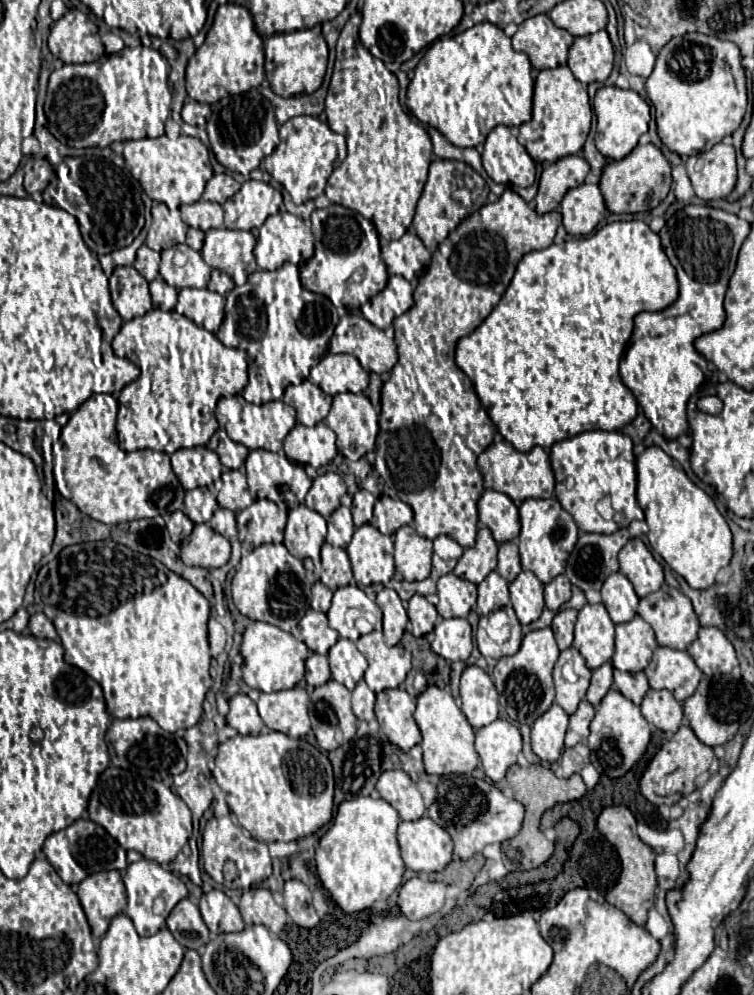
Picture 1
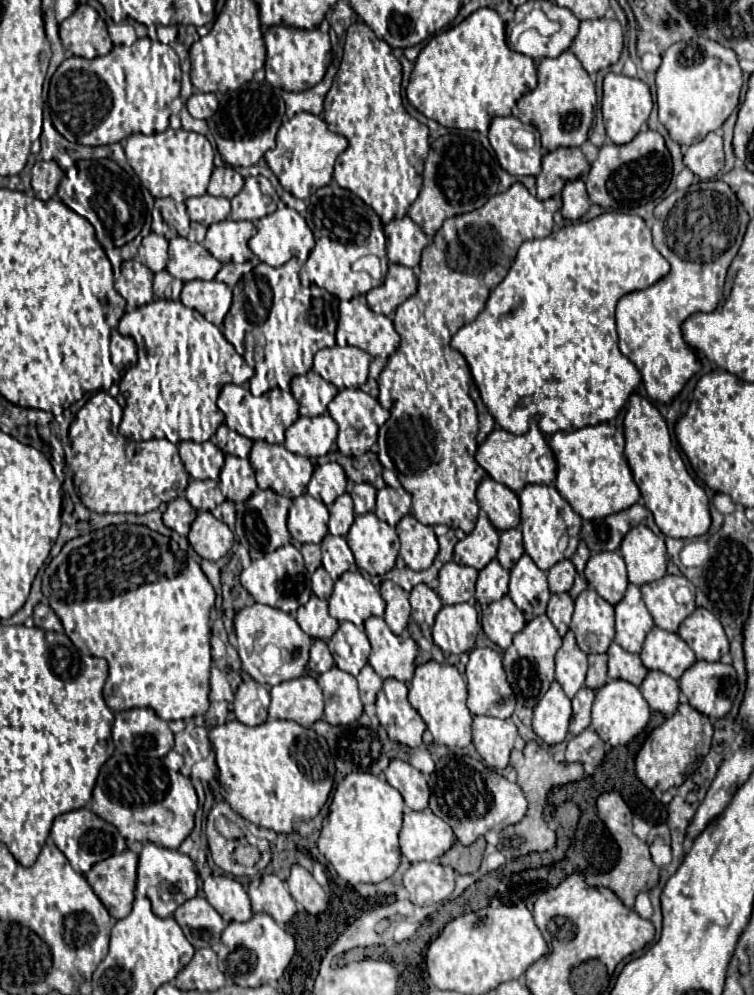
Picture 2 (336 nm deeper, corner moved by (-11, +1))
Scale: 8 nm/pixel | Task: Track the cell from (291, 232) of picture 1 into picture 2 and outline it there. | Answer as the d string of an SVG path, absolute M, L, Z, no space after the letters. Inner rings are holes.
M280 205L274 213L258 219L256 229L258 229L258 233L248 241L248 245L250 245L252 253L260 261L264 261L264 263L268 263L272 267L284 265L290 257L298 257L300 263L304 263L308 259L312 247L315 246L314 235L310 231L310 227L306 225L306 221L300 217L298 211L294 211L294 209L286 207L286 205Z

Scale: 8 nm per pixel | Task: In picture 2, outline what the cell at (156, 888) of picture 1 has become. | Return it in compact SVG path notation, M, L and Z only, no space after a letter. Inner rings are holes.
M144 843L140 861L138 861L136 889L150 899L152 911L158 917L170 917L176 911L176 907L180 907L184 901L188 901L196 895L198 883L196 883L194 863L188 855L184 855L176 849L166 849L166 847L154 845L154 843Z

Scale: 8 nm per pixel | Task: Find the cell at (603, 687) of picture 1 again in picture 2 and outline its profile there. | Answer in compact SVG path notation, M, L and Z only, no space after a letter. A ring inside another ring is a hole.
M588 655L588 675L586 675L586 687L590 689L600 689L606 679L608 679L608 673L606 673L606 655Z

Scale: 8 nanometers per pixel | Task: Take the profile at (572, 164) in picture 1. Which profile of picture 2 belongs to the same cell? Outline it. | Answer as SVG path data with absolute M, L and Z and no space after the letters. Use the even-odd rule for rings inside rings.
M560 147L556 151L550 151L542 159L542 171L536 175L536 189L540 199L550 199L556 193L562 191L562 187L578 179L584 169L588 169L590 163L586 161L584 153L578 147Z

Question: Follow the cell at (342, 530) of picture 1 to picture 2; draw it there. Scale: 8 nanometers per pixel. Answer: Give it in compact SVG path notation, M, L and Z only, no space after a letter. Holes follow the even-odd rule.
M348 493L340 495L330 507L330 521L328 531L332 535L346 535L354 523L354 505Z

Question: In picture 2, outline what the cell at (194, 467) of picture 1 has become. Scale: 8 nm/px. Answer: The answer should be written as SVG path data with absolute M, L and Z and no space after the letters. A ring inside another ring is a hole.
M184 441L178 445L184 469L192 479L218 479L224 465L224 455L214 443Z

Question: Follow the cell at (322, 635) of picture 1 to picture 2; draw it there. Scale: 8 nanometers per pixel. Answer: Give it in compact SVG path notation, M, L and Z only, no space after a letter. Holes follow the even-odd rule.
M316 595L298 609L298 625L306 635L324 641L328 641L340 627L340 623L328 615L328 601L318 599Z

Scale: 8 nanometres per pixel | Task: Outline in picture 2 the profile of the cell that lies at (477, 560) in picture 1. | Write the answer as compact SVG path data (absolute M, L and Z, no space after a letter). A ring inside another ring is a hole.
M482 511L474 531L456 543L454 561L458 565L484 569L496 557L496 549L498 549L498 529L490 523L488 515L484 515Z

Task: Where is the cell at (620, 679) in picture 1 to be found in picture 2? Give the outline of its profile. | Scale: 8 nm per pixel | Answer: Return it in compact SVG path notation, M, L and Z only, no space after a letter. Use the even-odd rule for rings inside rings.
M612 643L606 655L608 655L608 677L610 679L624 679L624 681L630 681L632 685L640 685L648 673L640 657L636 653L624 651L618 643Z

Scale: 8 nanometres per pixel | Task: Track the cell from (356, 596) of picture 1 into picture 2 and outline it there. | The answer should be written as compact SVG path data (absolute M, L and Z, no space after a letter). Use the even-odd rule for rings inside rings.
M346 571L336 583L328 599L330 615L338 621L350 621L360 631L364 621L372 615L384 615L384 599L372 581L364 579L360 571Z

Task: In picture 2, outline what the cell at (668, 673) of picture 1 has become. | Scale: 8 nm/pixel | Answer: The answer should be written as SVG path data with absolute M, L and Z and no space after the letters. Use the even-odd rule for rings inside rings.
M652 627L646 635L640 659L646 669L662 671L674 679L680 679L680 675L696 661L694 651L676 633L660 627Z

